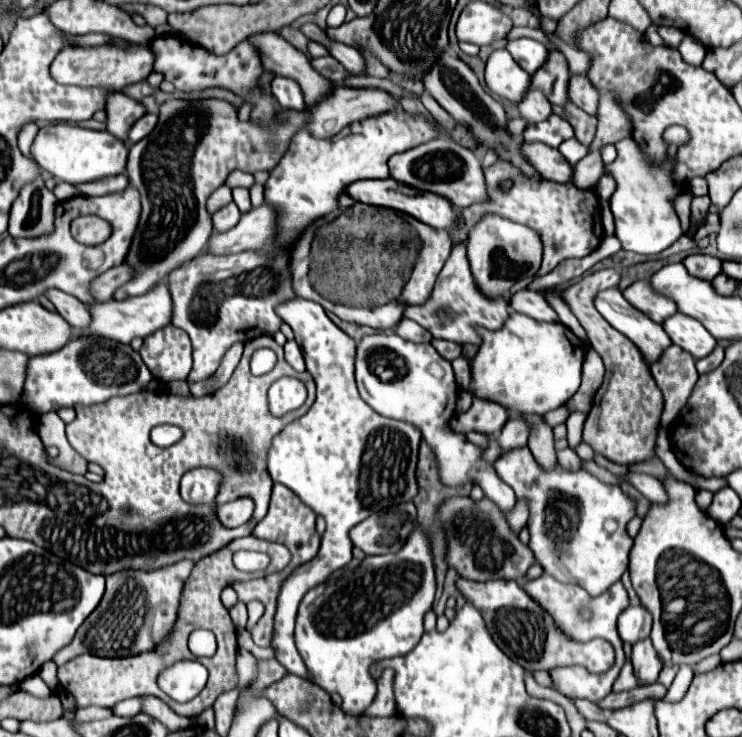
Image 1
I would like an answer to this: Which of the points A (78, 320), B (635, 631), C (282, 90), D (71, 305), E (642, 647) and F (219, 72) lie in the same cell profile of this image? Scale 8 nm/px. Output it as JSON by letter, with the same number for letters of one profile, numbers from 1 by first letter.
{"A":1,"B":2,"C":3,"D":1,"E":4,"F":5}

